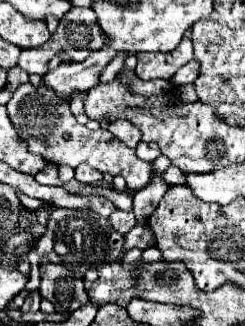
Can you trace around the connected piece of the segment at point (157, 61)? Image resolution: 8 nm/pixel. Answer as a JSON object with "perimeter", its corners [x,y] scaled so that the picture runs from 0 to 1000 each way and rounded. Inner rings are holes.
{"perimeter":[[[751,113],[743,132],[694,163],[571,163],[555,230],[588,248],[694,242],[743,199],[759,199],[784,181],[792,181],[784,126]]]}

